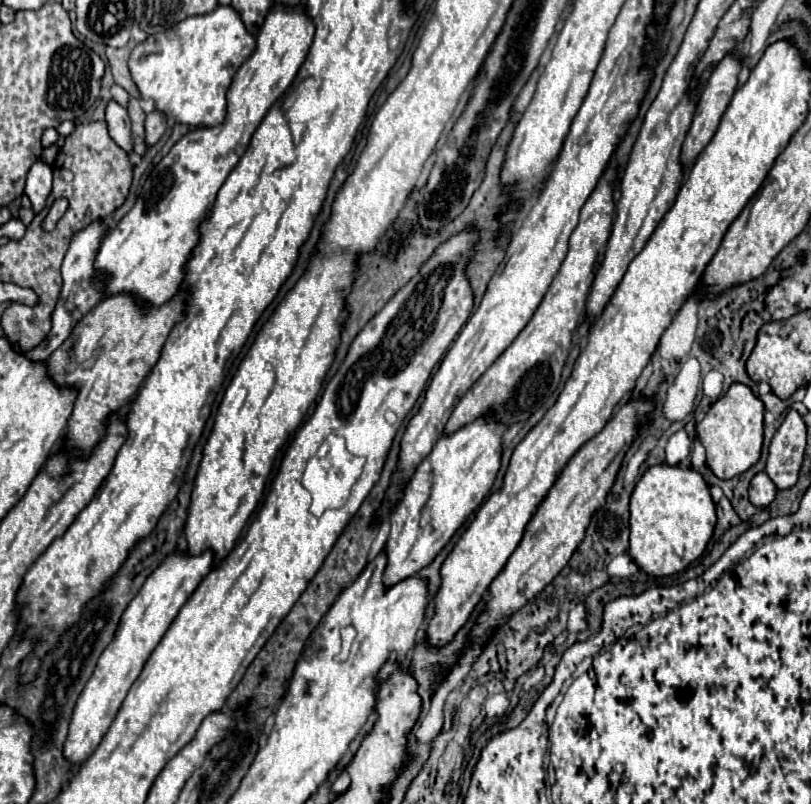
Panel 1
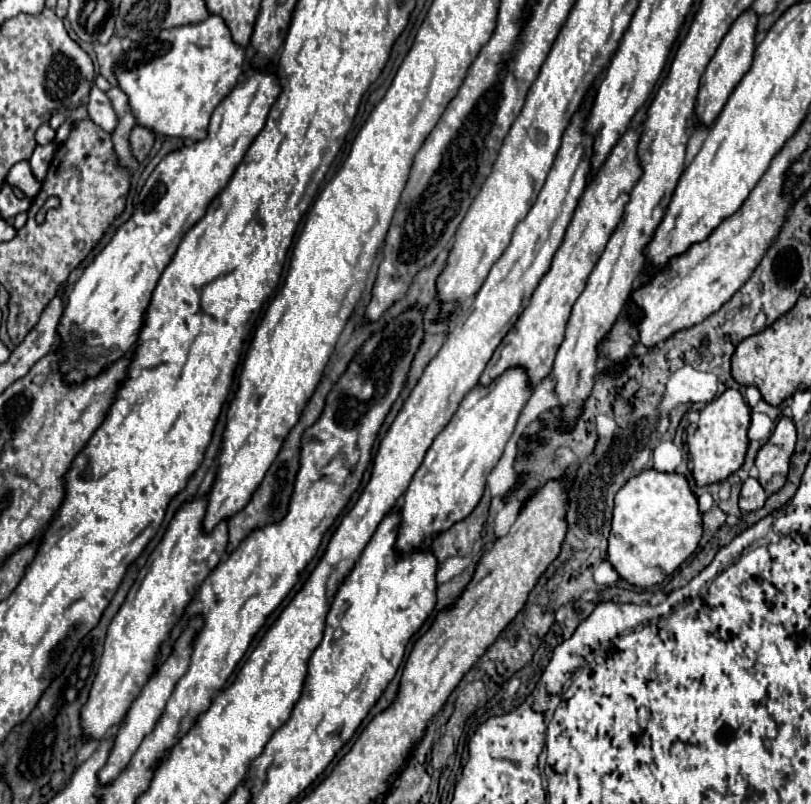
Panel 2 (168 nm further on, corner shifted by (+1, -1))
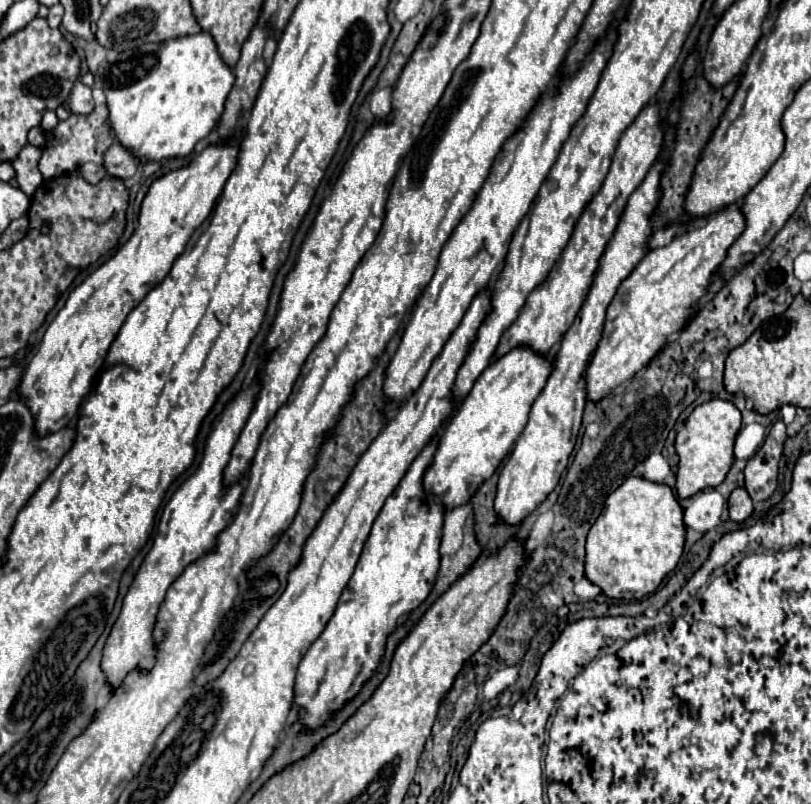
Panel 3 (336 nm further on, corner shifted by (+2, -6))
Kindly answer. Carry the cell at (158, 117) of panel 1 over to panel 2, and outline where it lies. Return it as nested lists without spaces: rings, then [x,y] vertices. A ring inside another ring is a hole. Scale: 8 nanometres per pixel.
[[[137,125],[133,131],[131,131],[131,147],[133,147],[133,153],[137,157],[137,161],[143,161],[151,147],[155,143],[155,133],[143,125]]]

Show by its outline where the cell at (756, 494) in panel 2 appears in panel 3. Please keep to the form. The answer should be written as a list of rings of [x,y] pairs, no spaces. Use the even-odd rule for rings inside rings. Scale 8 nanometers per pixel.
[[[736,488],[728,498],[730,520],[744,522],[752,514],[752,510],[754,510],[754,502],[750,500],[748,492],[744,492],[744,488]]]

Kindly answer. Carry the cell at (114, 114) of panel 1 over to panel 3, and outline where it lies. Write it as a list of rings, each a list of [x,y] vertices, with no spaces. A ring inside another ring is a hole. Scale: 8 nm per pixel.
[[[80,80],[74,82],[74,88],[70,92],[70,112],[76,114],[88,114],[94,108],[94,100],[92,100],[92,90],[88,86],[84,86]]]

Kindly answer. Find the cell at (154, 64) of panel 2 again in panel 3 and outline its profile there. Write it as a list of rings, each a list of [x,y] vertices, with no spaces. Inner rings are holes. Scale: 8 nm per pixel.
[[[208,32],[196,36],[184,36],[166,40],[160,44],[144,44],[136,50],[126,50],[116,56],[114,62],[104,62],[98,68],[102,90],[108,104],[108,122],[114,138],[136,158],[144,160],[164,160],[164,158],[184,158],[194,146],[204,140],[224,110],[226,96],[234,84],[232,70],[222,62],[216,44]]]

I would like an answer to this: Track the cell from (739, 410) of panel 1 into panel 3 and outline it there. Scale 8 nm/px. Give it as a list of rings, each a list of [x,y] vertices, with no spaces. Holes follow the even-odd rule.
[[[708,400],[692,410],[684,428],[676,434],[676,494],[678,498],[690,498],[704,488],[714,488],[722,484],[728,474],[728,468],[734,460],[734,438],[740,430],[740,410],[726,400]]]

